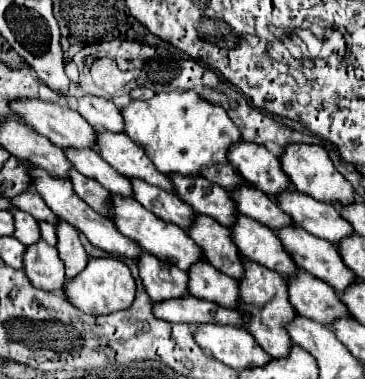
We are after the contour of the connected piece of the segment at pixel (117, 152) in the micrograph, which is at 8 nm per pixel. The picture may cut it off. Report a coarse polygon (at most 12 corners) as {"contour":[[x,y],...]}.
{"contour":[[100,132],[100,156],[122,176],[172,192],[146,152],[126,134]]}

